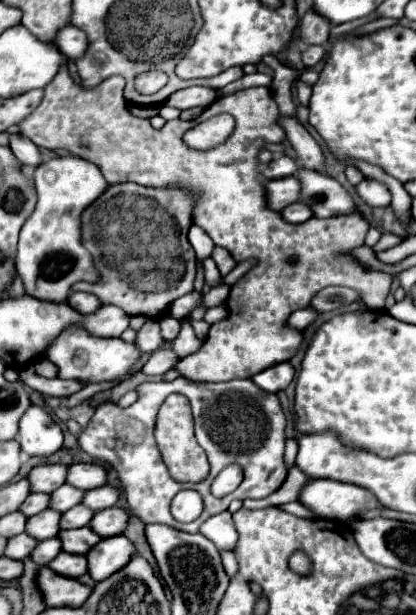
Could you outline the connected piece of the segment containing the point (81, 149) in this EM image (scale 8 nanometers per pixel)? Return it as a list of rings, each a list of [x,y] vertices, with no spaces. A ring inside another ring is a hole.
[[[62,67],[58,75],[52,79],[52,83],[44,89],[44,99],[40,107],[26,117],[20,123],[22,135],[26,135],[30,141],[36,141],[38,147],[44,149],[66,149],[72,155],[78,155],[80,159],[92,161],[96,167],[100,167],[104,179],[110,185],[116,183],[140,183],[146,187],[166,187],[166,185],[182,185],[188,189],[200,189],[200,201],[196,201],[194,207],[194,223],[202,227],[212,241],[218,247],[224,247],[232,253],[232,259],[236,263],[246,261],[246,259],[256,259],[256,265],[244,273],[230,289],[226,305],[232,307],[228,317],[222,321],[214,323],[210,327],[210,335],[206,337],[202,349],[194,355],[188,355],[176,363],[176,369],[182,371],[186,379],[196,379],[196,381],[230,381],[230,379],[250,379],[252,375],[290,361],[300,345],[302,345],[302,331],[292,329],[286,325],[286,319],[290,313],[296,309],[304,309],[310,305],[312,297],[322,291],[328,285],[342,285],[342,287],[362,287],[362,301],[370,311],[382,311],[386,297],[390,293],[392,285],[392,275],[384,271],[374,271],[362,261],[358,261],[352,253],[352,249],[362,247],[366,233],[370,229],[368,221],[358,215],[344,215],[344,217],[330,217],[330,219],[318,219],[312,217],[306,223],[292,225],[280,217],[278,211],[268,209],[266,205],[266,187],[258,179],[258,155],[268,143],[282,143],[286,139],[286,133],[282,125],[278,123],[280,111],[274,101],[274,95],[268,87],[250,87],[244,91],[236,91],[232,95],[218,97],[210,107],[202,111],[200,117],[182,121],[182,119],[172,119],[168,121],[162,129],[154,129],[148,119],[132,117],[132,113],[126,109],[126,101],[122,97],[124,89],[124,79],[122,77],[110,77],[102,85],[94,89],[84,89],[72,81],[68,75],[68,69]],[[220,113],[230,113],[236,119],[234,133],[220,145],[206,149],[206,151],[196,151],[188,147],[182,137],[188,129],[194,125],[220,115]]]

